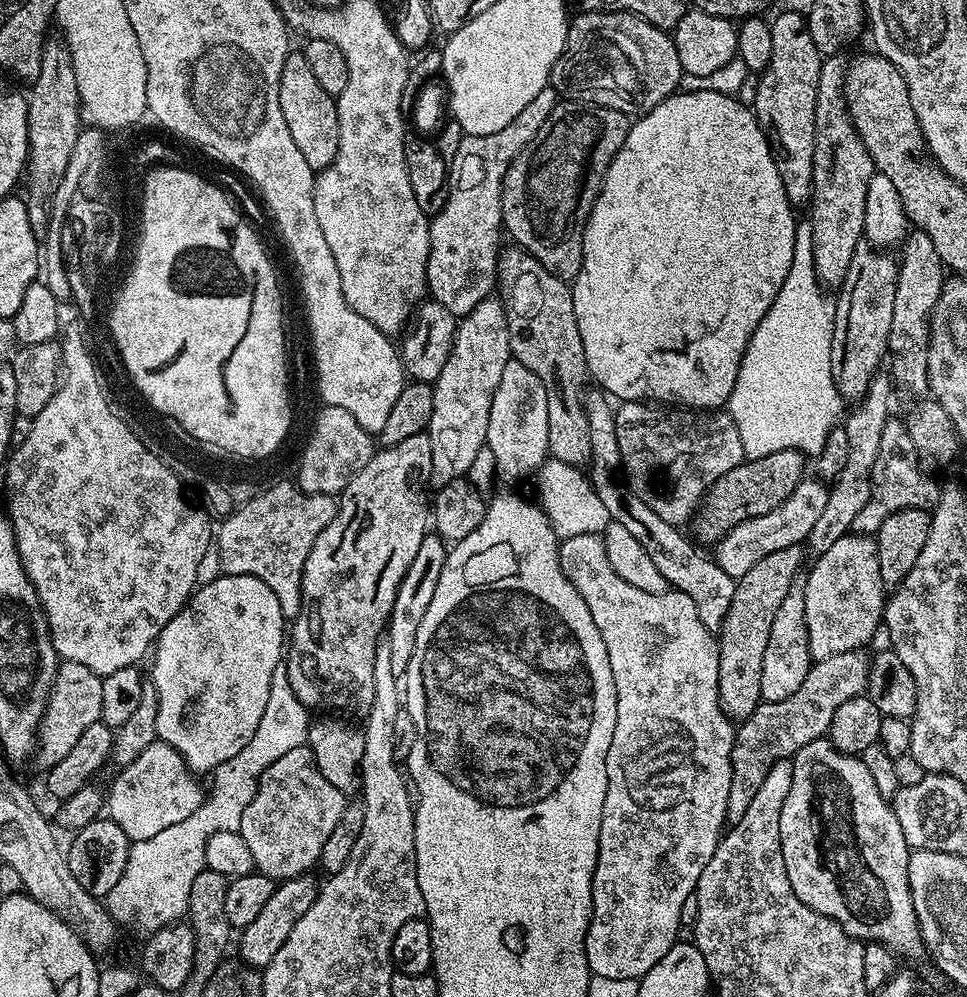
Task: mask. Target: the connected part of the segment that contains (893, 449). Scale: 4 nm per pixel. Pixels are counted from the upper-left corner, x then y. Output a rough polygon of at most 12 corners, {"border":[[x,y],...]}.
{"border":[[890,418],[852,532],[875,534],[910,508],[932,509],[941,485]]}

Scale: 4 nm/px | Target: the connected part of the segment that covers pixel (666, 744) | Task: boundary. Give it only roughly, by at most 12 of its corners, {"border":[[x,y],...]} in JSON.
{"border":[[560,540],[618,718],[592,976],[678,942],[726,831],[736,728],[685,592]]}

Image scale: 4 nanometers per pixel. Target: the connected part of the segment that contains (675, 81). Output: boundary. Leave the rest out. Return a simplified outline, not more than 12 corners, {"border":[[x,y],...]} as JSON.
{"border":[[632,12],[571,17],[565,56],[628,56],[648,112],[685,75],[673,37]]}

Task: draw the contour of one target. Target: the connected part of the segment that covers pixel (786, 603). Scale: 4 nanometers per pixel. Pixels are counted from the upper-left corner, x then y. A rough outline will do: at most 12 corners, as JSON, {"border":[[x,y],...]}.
{"border":[[804,589],[782,598],[761,701],[790,698],[813,666]]}

